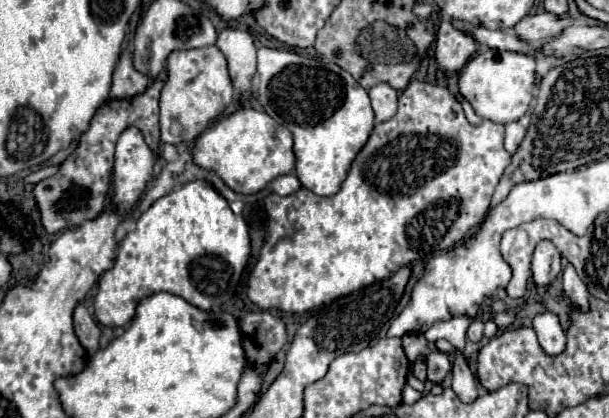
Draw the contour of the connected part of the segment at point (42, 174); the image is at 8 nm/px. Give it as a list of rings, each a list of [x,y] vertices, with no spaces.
[[[59,165],[45,167],[45,169],[37,171],[37,173],[31,173],[25,181],[29,181],[29,183],[39,183],[39,181],[43,181],[43,179],[47,179],[47,177],[51,177],[51,175],[55,175],[55,173],[57,173],[57,169],[59,169]]]

